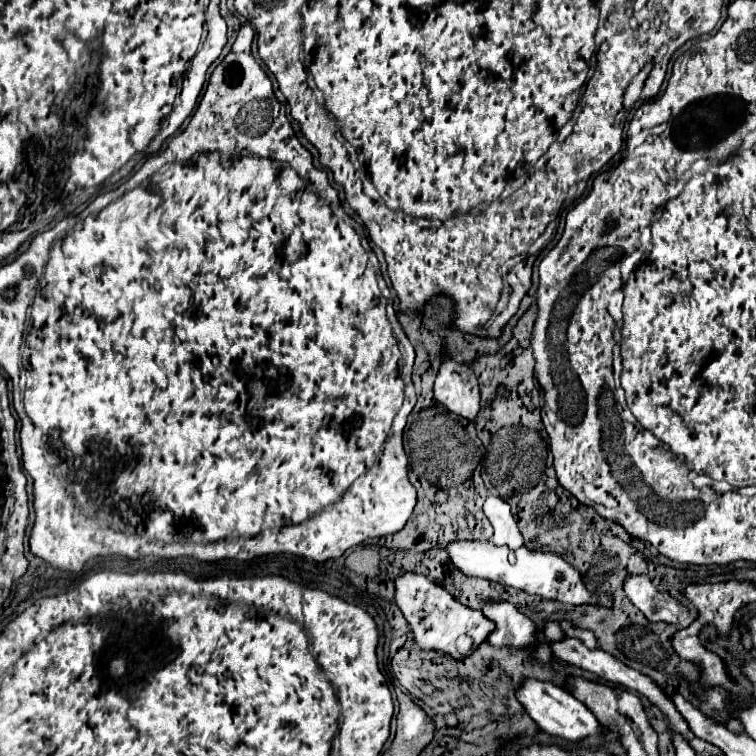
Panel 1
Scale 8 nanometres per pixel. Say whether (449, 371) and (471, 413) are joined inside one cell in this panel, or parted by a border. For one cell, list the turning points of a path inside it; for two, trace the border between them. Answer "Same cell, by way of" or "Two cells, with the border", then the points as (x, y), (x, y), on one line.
Same cell, by way of (450, 380)

